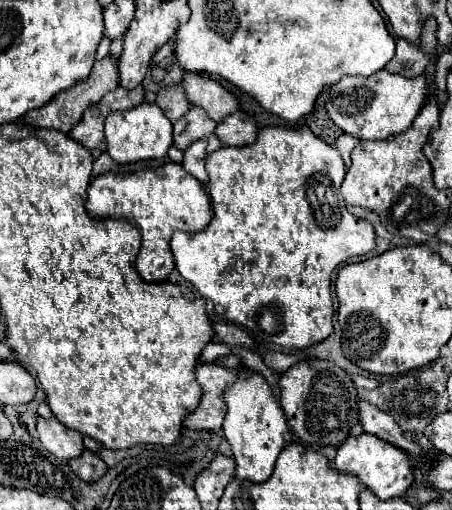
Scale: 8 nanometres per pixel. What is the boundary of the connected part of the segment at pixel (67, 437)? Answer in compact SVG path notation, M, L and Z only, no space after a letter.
M37 417L37 433L39 433L41 445L59 459L67 461L71 457L77 457L77 453L83 451L81 433L65 427L55 417L51 419Z

